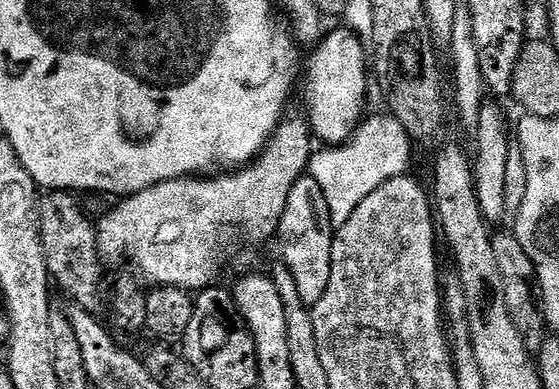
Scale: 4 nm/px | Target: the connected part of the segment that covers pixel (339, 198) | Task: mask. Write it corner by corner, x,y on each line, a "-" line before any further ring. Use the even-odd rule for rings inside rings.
394,114
369,115
357,125
355,136
344,145
322,148
309,160
309,177
323,192
330,206
333,227
347,222
351,214
378,188
394,178
405,175
412,164
413,133

